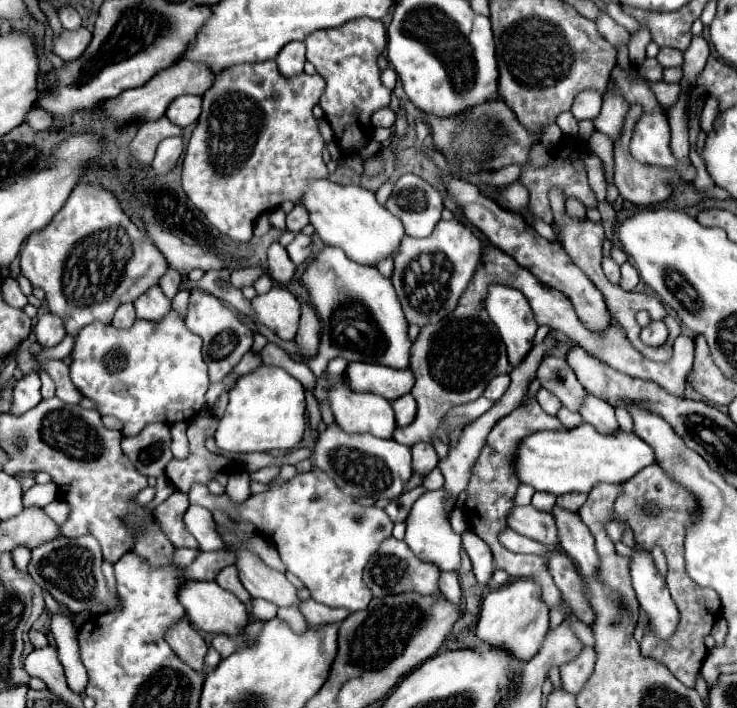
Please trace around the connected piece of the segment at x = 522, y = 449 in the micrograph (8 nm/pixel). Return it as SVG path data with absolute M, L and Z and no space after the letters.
M581 423L579 427L565 429L565 431L535 431L519 443L515 451L515 477L519 483L531 485L535 491L547 491L553 495L563 495L569 491L581 491L589 493L597 483L607 481L607 483L625 483L629 481L635 473L639 473L643 467L655 463L655 453L653 449L639 439L635 433L625 433L619 431L615 435L601 435L593 429L593 425Z

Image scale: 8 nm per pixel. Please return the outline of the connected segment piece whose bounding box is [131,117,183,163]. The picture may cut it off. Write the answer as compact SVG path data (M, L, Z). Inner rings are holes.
M161 117L159 121L145 121L145 123L141 123L135 139L131 141L131 153L137 161L151 163L159 141L163 141L165 137L181 135L181 131L183 129L173 125L167 117Z

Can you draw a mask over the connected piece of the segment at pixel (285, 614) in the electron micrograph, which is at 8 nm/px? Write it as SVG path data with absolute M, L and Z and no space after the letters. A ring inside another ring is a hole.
M281 607L279 613L277 613L277 617L279 617L279 619L285 619L295 633L305 633L305 629L307 629L305 617L303 617L301 611L295 609L295 607Z

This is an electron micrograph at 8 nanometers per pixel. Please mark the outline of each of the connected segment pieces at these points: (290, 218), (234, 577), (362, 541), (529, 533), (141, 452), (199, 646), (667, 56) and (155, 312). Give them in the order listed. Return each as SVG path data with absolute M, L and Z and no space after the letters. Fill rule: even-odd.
M297 203L297 205L293 207L293 211L287 215L287 229L293 231L293 233L299 233L307 223L309 223L307 209L305 209L301 203Z
M231 565L231 567L225 567L219 575L217 575L217 579L215 579L223 589L227 589L227 591L231 591L233 595L237 595L245 605L251 601L251 595L247 593L247 589L241 585L241 581L239 581L239 575L237 575L237 569L235 569L235 565Z
M311 469L297 473L285 483L269 483L269 489L259 495L249 495L243 503L235 503L227 493L211 495L205 485L193 485L189 501L205 509L223 511L233 521L247 521L269 537L277 547L287 571L297 575L311 591L317 603L327 607L345 607L349 611L367 609L373 599L363 583L363 569L371 553L391 537L393 521L379 507L363 507L357 499L347 497L327 473Z
M533 505L527 507L513 507L511 513L507 513L507 527L517 531L519 535L525 535L529 539L535 539L545 545L557 545L557 531L555 521L551 513L537 511Z
M151 423L139 435L121 441L123 451L145 477L157 477L165 471L171 455L171 433L165 423Z
M181 621L173 625L167 631L167 643L175 651L175 655L187 663L191 669L197 673L205 673L205 655L207 655L207 645L203 637L193 629L191 623Z
M663 47L657 55L657 61L661 67L677 67L683 63L683 53L677 51L677 49L669 49L669 47Z
M155 285L155 287L147 289L147 293L143 293L143 297L135 299L135 309L137 309L139 319L157 321L171 309L171 299L165 297L165 293L159 289L159 285Z

